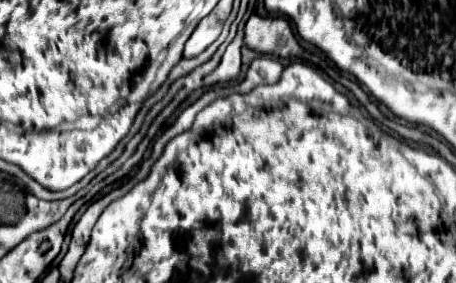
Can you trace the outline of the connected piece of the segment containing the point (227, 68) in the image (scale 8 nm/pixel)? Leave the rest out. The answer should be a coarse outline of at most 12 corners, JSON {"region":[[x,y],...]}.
{"region":[[233,39],[213,71],[213,85],[241,71],[243,39]]}

